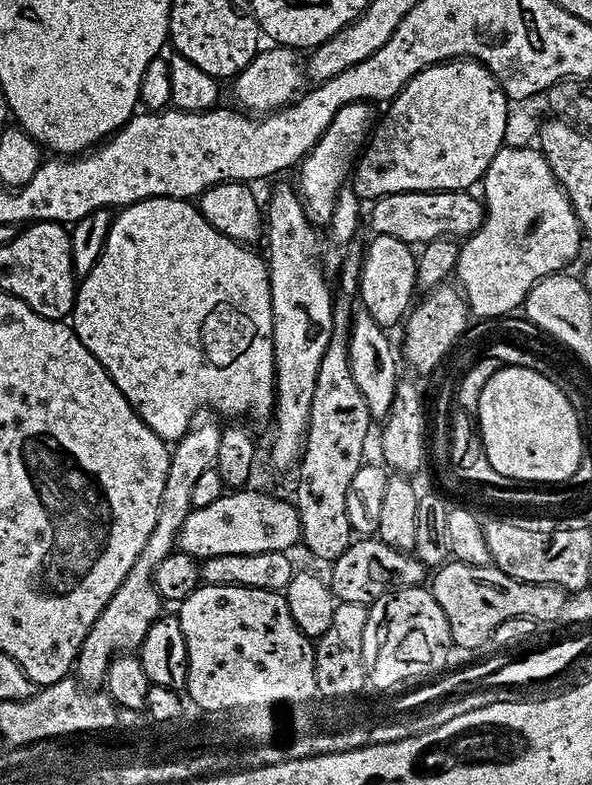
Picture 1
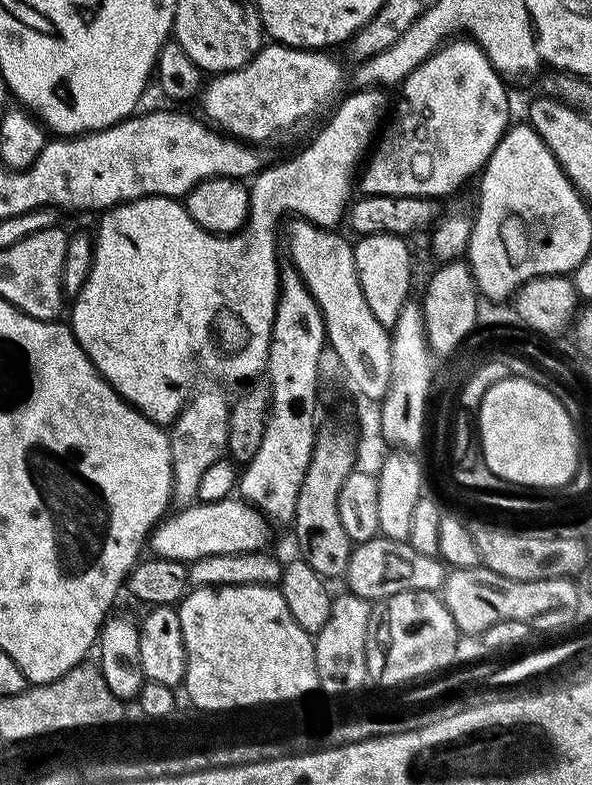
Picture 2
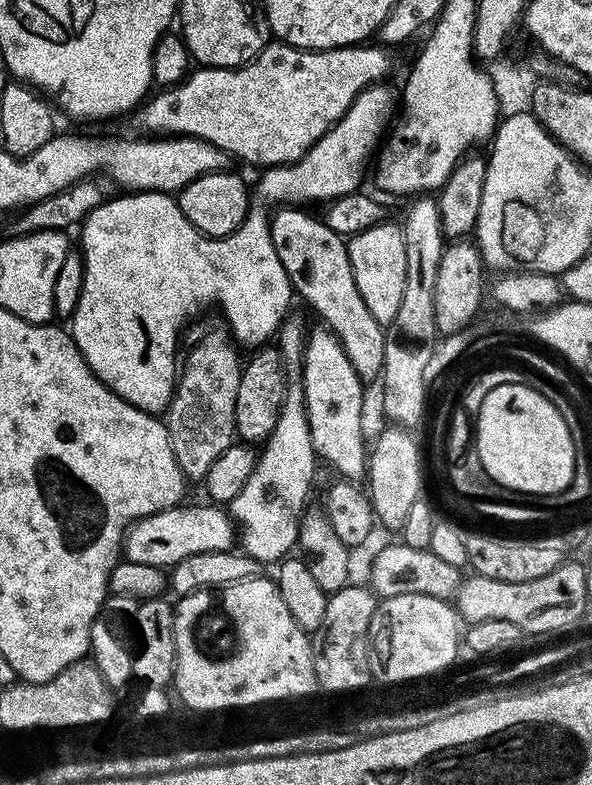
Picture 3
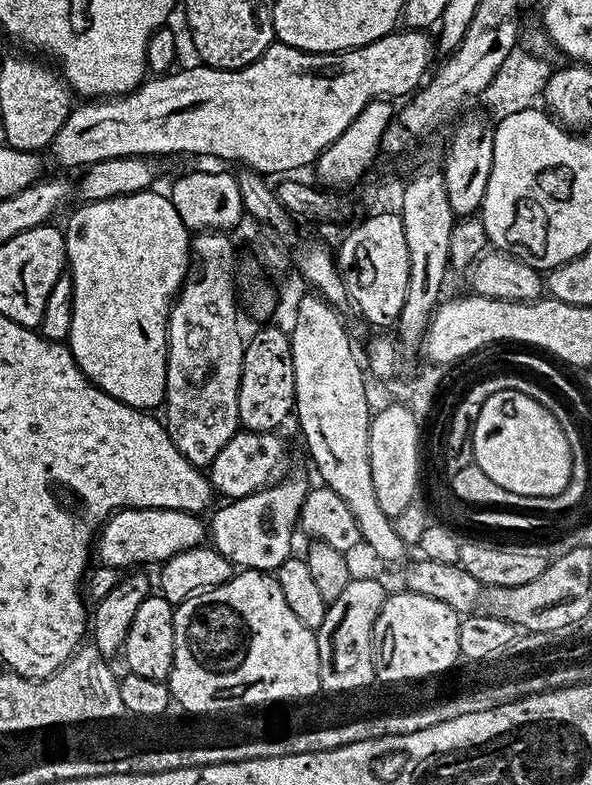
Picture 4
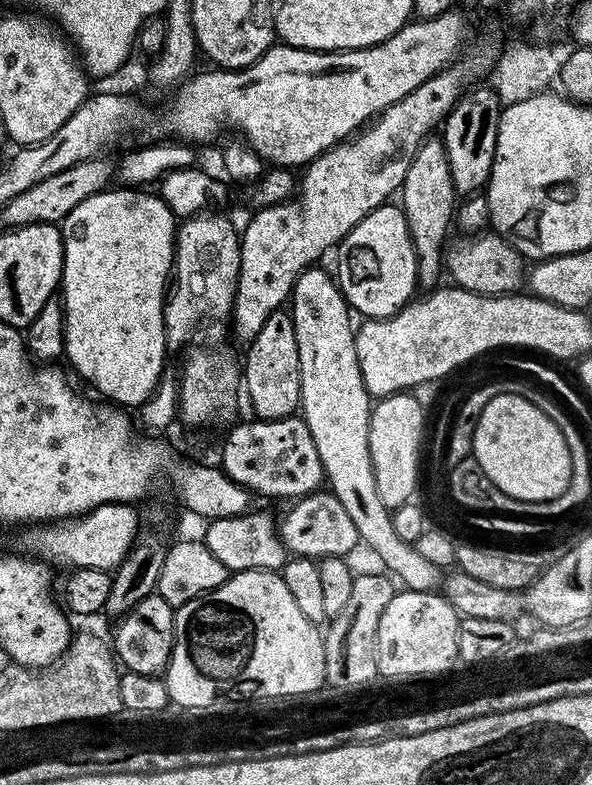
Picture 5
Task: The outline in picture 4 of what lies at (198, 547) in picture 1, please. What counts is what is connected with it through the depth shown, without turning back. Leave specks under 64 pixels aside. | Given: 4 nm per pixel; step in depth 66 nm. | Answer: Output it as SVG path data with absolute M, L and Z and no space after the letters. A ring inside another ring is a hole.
M121 508L119 512L112 513L109 516L108 521L104 523L103 528L100 529L98 533L98 560L100 556L99 563L103 565L105 568L118 568L121 570L132 570L137 566L148 566L144 564L156 564L159 565L161 562L165 560L169 560L171 556L174 554L178 554L179 552L185 552L186 550L190 550L191 548L201 547L205 543L206 540L206 524L204 524L199 515L195 512L183 512L182 510L178 510L177 508Z

